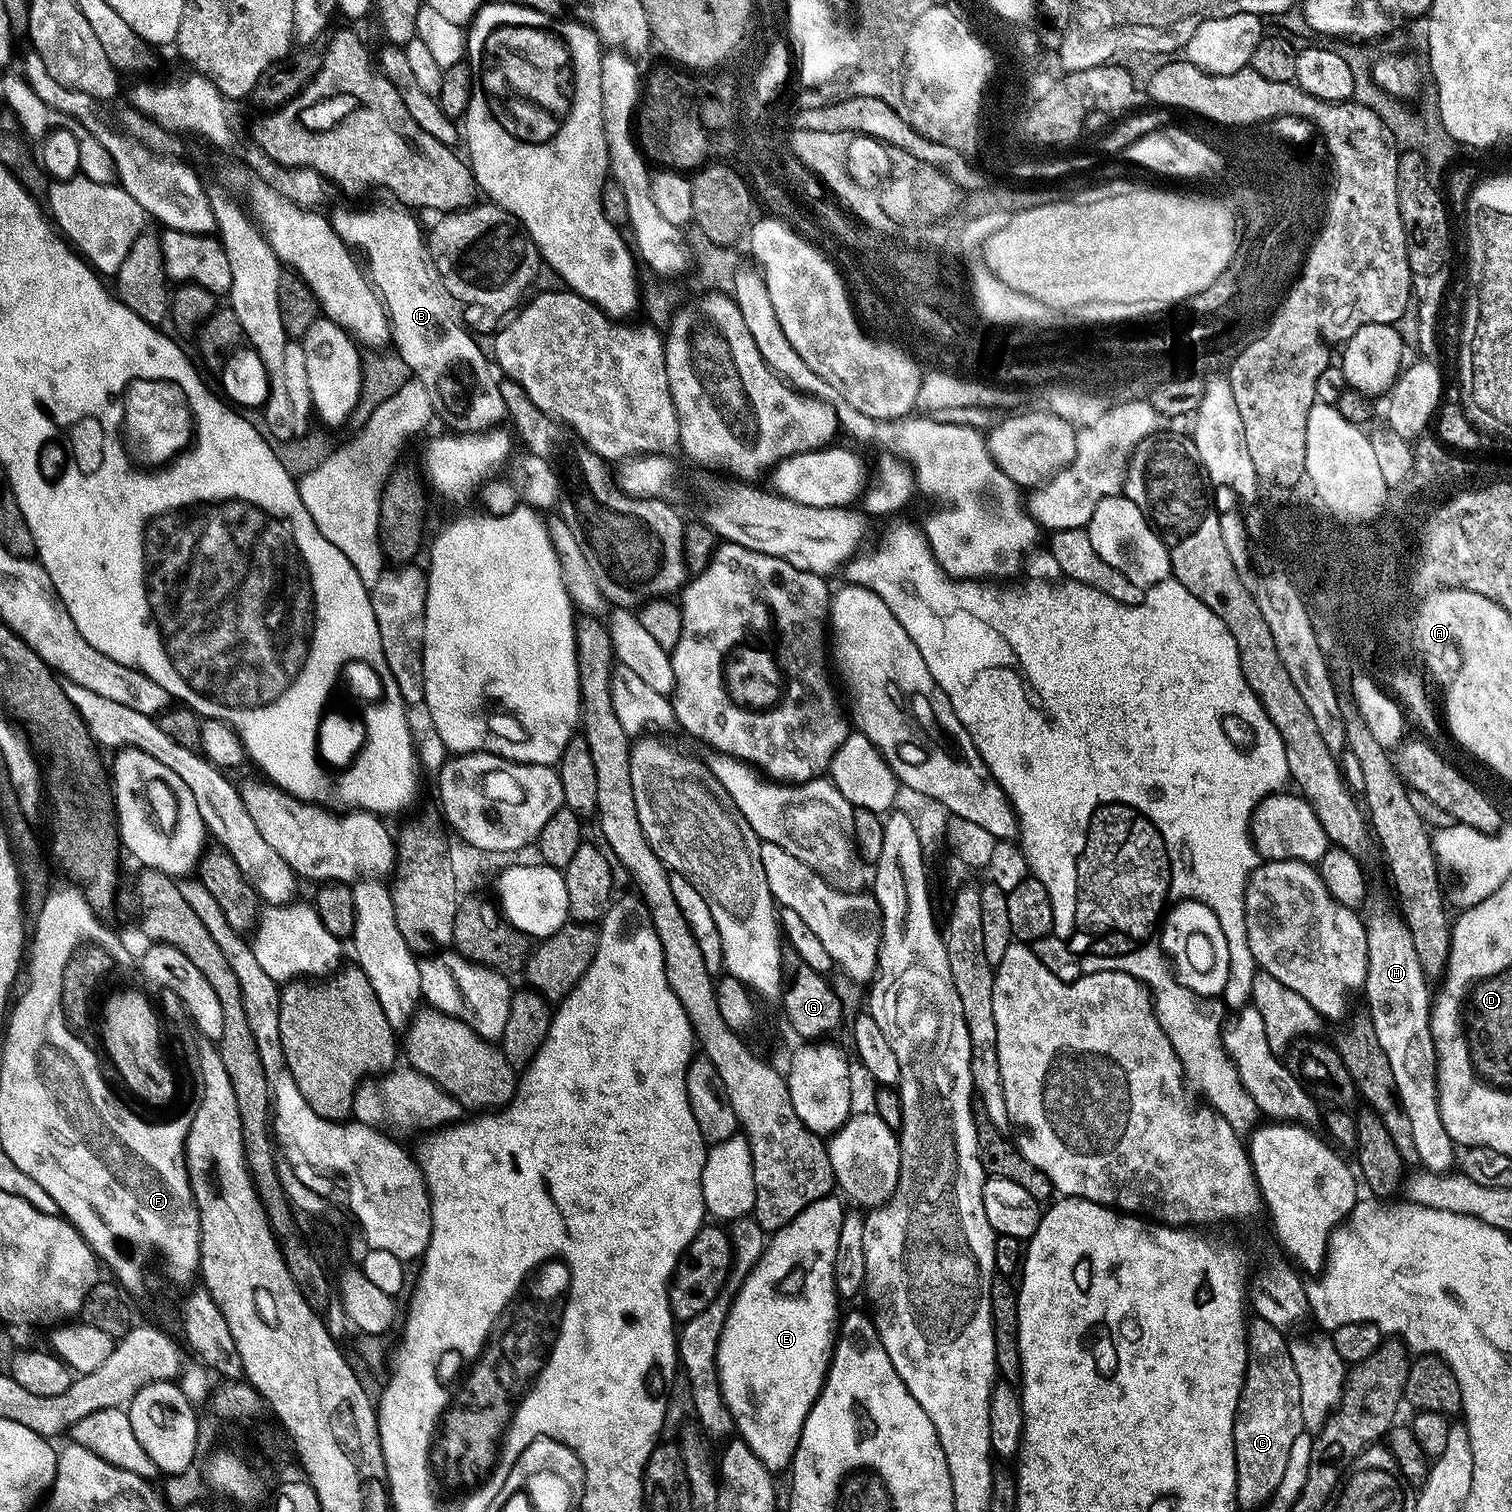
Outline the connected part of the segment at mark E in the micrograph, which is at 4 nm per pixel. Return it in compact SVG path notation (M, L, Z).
M830 1195L824 1200L814 1201L812 1205L798 1214L793 1221L790 1221L784 1229L771 1237L770 1243L764 1249L764 1256L758 1262L755 1270L749 1274L748 1280L744 1283L741 1292L737 1294L733 1302L728 1321L722 1330L720 1345L718 1346L716 1369L720 1375L720 1389L724 1395L726 1406L732 1415L735 1431L738 1433L738 1436L740 1432L739 1439L748 1445L750 1451L773 1474L779 1474L779 1472L787 1473L791 1469L792 1461L796 1458L796 1451L802 1438L802 1430L806 1426L808 1415L811 1414L813 1406L816 1405L818 1398L822 1394L824 1383L828 1381L828 1368L832 1365L832 1354L836 1351L838 1321L842 1316L842 1311L840 1312L842 1300L836 1293L835 1263L838 1261L840 1228L843 1226L846 1217L846 1211L844 1211L845 1201L836 1199L835 1195Z

